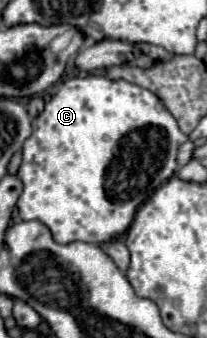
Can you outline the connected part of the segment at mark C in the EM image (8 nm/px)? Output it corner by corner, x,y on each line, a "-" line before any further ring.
85,76
85,78
69,78
61,84
61,88
55,92
55,96
45,104
43,112
33,118
33,134
23,142
23,162
19,166
19,180
23,182
23,192
19,196
17,202
17,210
21,220
39,220
43,222
55,242
59,244
67,244
67,242
91,242
91,244
103,244
103,242
111,242
111,238
119,238
129,224
133,222
133,216
137,212
137,208
163,184
167,182
175,172
177,172
177,150
179,146
187,142
187,136
179,130
177,120
173,118
173,114
163,106
163,102
149,90
125,82
125,80
109,80
105,76

